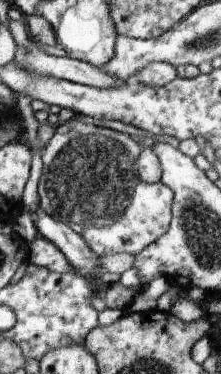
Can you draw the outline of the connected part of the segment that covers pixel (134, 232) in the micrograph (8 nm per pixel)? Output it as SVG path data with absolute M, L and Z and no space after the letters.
M78 118L62 122L41 152L42 173L38 182L39 206L54 220L67 224L100 257L128 253L137 255L168 230L172 220L173 190L161 180L147 183L138 178L137 160L143 150L128 134L88 124Z

